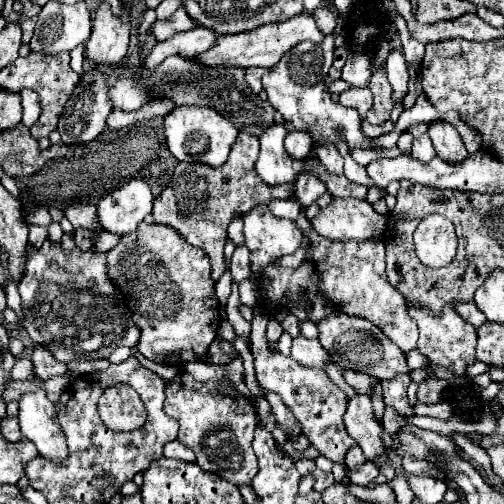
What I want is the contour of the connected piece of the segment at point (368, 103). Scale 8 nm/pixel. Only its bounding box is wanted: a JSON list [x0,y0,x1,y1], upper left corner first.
[340,88,372,118]

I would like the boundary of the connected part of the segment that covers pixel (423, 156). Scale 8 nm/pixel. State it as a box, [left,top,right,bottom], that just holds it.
[410,134,436,162]

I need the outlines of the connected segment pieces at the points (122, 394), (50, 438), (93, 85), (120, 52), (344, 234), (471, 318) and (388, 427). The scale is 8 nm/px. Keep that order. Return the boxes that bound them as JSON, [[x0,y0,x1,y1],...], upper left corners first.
[[98,384,146,432],[18,386,68,464],[58,74,112,144],[86,2,130,66],[312,198,388,240],[454,302,486,328],[382,406,406,435]]

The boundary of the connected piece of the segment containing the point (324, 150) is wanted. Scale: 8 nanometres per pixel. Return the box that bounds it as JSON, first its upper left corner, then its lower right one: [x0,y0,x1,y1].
[316,144,344,174]

